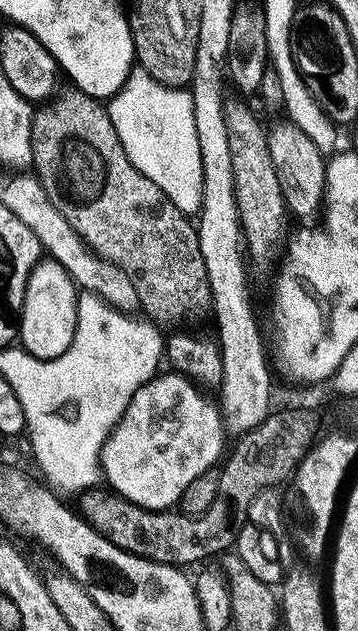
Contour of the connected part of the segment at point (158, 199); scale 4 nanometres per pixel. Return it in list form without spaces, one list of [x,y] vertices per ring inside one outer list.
[[[75,86],[66,88],[51,102],[45,103],[33,118],[35,175],[49,194],[54,193],[56,207],[89,248],[119,266],[132,279],[140,295],[140,308],[148,311],[145,312],[147,319],[165,326],[208,316],[213,311],[212,294],[197,225],[178,210],[178,206],[174,206],[174,202],[170,202],[170,198],[166,198],[134,162],[130,162],[130,154],[126,154],[122,138],[118,138],[118,130],[107,107]]]

